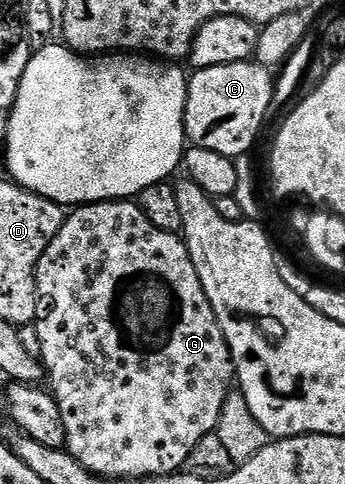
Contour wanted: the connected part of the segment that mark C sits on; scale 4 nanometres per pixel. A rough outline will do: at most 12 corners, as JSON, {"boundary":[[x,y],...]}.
{"boundary":[[239,61],[188,77],[184,135],[251,154],[273,74]]}

